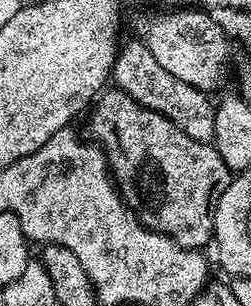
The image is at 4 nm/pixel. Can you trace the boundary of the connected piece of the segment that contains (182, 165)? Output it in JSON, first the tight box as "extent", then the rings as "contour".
{"extent":[87,91,234,249],"contour":[[[105,91],[87,113],[89,132],[87,135],[103,148],[116,189],[141,224],[158,234],[169,236],[171,240],[178,242],[178,246],[203,249],[205,247],[203,244],[213,239],[212,227],[216,213],[216,199],[226,191],[229,182],[234,179],[234,173],[226,166],[226,162],[222,162],[215,146],[211,143],[195,141],[194,138],[183,133],[174,138],[176,146],[170,148],[166,156],[166,170],[164,170],[166,198],[158,198],[156,202],[152,202],[150,198],[146,200],[146,194],[142,190],[136,190],[136,186],[128,184],[128,178],[124,174],[124,164],[122,164],[122,140],[128,136],[128,112],[145,112],[145,110],[147,110],[146,106],[140,105],[126,92]]]}

